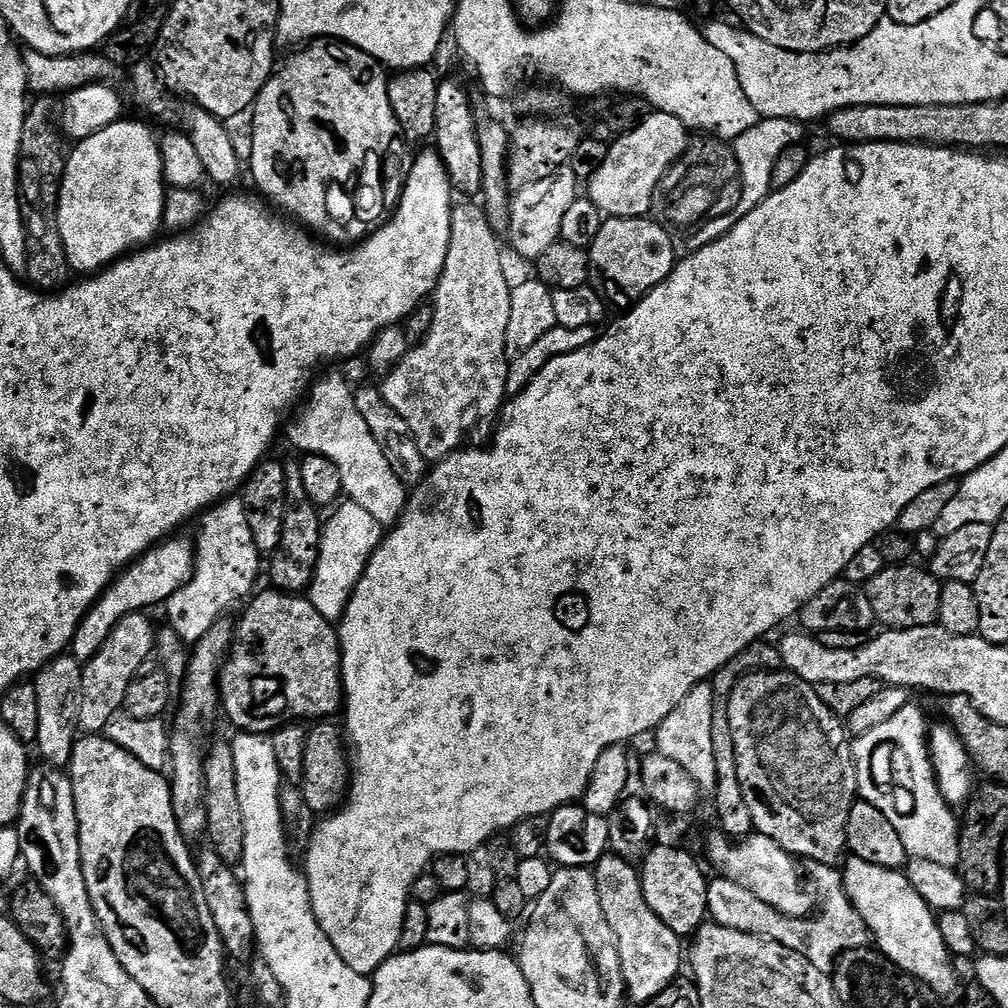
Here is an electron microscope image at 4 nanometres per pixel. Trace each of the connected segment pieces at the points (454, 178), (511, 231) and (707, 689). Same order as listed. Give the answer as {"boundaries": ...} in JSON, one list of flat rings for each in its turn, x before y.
{"boundaries":[[[443,79,439,83,435,122,434,140,438,142,436,148,447,167,453,189,457,193,470,195,467,197,477,197,483,188,481,147,478,146,475,109,470,104,467,92,454,80]],[[565,166,559,172,542,182,534,182,534,186,515,189,511,206,510,226,506,233,512,239,512,248,528,262,534,262,550,250,560,240,562,218,566,210,570,210,570,202,578,199,578,181,574,170]],[[705,682,694,686,674,710,661,722,660,727,655,729,655,751,661,752,666,758,678,762,694,778,697,789,707,790,716,787,716,767,714,766,714,741,710,739,710,721,714,718,714,690,711,683]]]}

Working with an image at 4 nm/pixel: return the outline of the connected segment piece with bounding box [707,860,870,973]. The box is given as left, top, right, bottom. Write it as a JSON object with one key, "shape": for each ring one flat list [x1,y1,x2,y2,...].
{"shape":[[816,860,807,861,806,867,808,867,808,872,806,868,807,879,810,884,810,879,812,879,813,885,811,884,811,887,814,889,814,896,818,901,818,911,815,914,807,918,787,916,778,910,774,910,774,906,766,906,766,902,762,902,762,898,754,898,754,894,750,894,750,890,742,890,742,886,738,886,734,882,716,878,716,881,713,879,708,885,707,915,710,917,711,923,721,924,730,930,742,930,742,934,754,934,758,938,766,938,770,942,778,942,782,946,786,946,786,950,794,950,794,954,802,954,802,958,806,958,806,962,810,962,810,966,831,973,832,969,836,967,836,959,842,953,858,950,869,943,870,933,862,914,858,914,854,902,846,894,841,869,830,864,820,864]]}

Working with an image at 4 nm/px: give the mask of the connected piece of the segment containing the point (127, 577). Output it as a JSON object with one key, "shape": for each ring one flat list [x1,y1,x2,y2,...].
{"shape":[[169,538,144,553,139,560,132,561,117,575,111,586,96,599,96,605,82,618,70,645,70,655,83,666,89,664,98,650,110,638,110,634,132,612,144,612,155,604,163,605,176,590,190,582,195,570,196,553,191,539]]}

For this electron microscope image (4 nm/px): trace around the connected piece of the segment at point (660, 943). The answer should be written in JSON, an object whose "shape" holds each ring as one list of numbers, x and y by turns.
{"shape":[[605,854,594,866,596,885,598,886,598,902,602,902,602,914,606,914,606,922,610,922,610,930,614,930,614,938,618,942,618,958,622,962,622,978,626,996,636,1006,650,1002,666,986,681,975,680,944,682,938,670,930,662,918,650,910,643,893,643,882,637,865,623,860,615,854]]}

